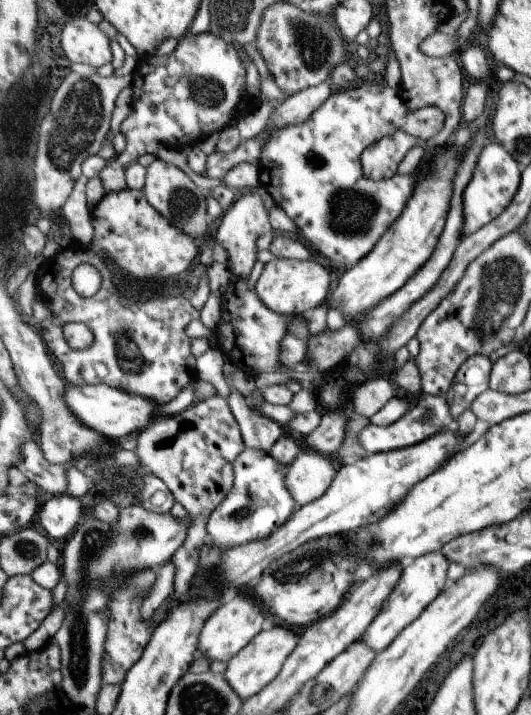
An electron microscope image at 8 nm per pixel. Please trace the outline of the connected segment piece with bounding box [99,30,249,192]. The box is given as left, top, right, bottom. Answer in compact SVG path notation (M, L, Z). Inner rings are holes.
M210 30L200 35L188 33L168 55L138 58L131 75L132 106L121 123L128 145L99 173L107 192L127 188L126 168L143 154L154 156L161 145L185 148L191 142L199 142L205 132L219 133L233 116L237 117L237 112L245 110L243 102L249 99L247 70L237 50Z

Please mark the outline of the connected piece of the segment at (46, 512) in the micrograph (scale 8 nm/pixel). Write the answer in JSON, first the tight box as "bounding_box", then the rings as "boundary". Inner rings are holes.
{"bounding_box":[36,495,85,540],"boundary":[[[70,495],[46,497],[37,514],[36,524],[53,540],[68,539],[82,521],[85,501]]]}

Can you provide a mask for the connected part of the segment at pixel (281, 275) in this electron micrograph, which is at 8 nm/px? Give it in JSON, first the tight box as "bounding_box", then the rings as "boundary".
{"bounding_box":[255,257,331,318],"boundary":[[[275,257],[264,264],[255,289],[260,299],[276,313],[286,318],[307,316],[313,308],[327,302],[331,288],[329,270],[315,260],[288,259]]]}

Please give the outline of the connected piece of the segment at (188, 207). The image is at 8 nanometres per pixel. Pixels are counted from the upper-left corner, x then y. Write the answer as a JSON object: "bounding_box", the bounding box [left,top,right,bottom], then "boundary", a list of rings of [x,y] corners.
{"bounding_box":[144,159,210,241],"boundary":[[[155,159],[148,166],[144,191],[150,203],[160,213],[163,213],[163,216],[166,216],[176,227],[195,237],[197,241],[201,241],[210,226],[208,202],[206,201],[209,195],[207,190],[197,186],[181,168]]]}

